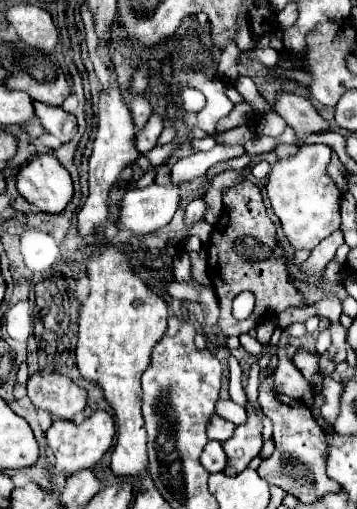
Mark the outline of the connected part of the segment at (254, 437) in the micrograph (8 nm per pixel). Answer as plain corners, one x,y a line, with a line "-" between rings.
248,404
248,422
242,426
236,426
236,432
230,440
226,440
224,452
228,456
228,464
224,468
224,474
240,474
250,460
260,452
262,448
262,424
256,416
256,410
252,404

